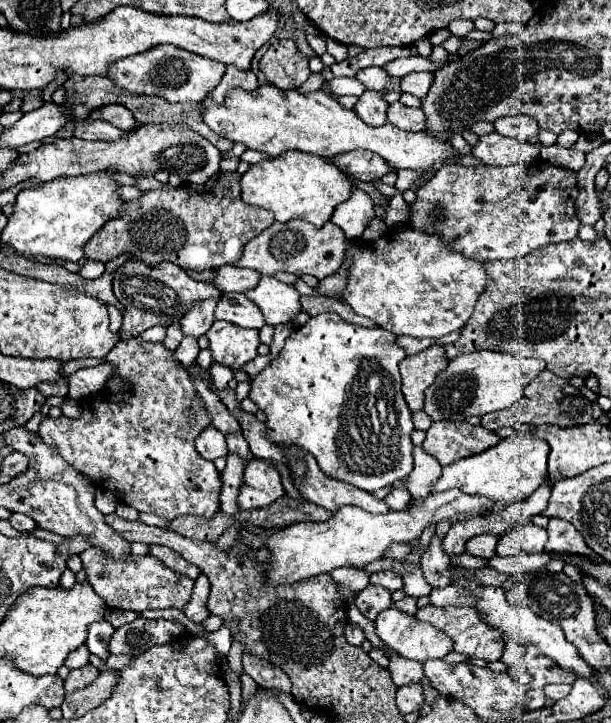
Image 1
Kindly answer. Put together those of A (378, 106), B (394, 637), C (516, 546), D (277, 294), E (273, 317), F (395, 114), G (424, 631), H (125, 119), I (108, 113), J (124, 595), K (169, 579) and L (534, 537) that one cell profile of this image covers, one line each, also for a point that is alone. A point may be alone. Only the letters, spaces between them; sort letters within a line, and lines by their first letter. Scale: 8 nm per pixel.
A
B G
C L
D E
F
H I
J K

